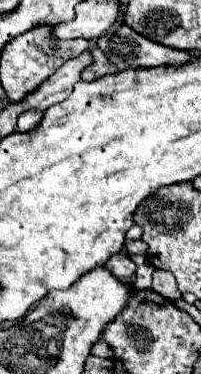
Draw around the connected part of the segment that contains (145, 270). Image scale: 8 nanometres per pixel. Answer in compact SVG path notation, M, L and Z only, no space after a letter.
M131 255L131 260L136 265L135 274L137 274L133 283L134 288L137 290L150 289L155 268L149 263L149 259L145 255Z

